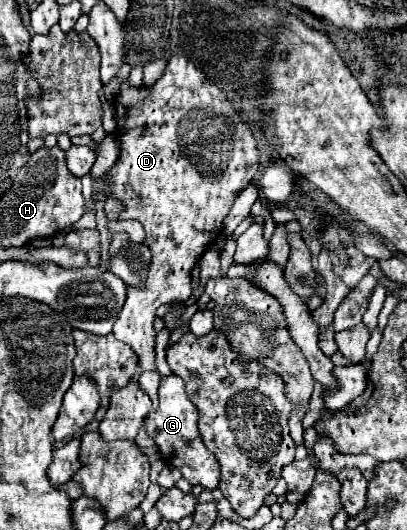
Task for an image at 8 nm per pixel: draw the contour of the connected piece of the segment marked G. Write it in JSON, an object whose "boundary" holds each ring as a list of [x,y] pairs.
{"boundary":[[[162,376],[160,378],[160,388],[158,388],[158,400],[160,406],[154,414],[148,414],[144,426],[148,436],[156,442],[164,464],[166,466],[174,466],[182,472],[182,478],[186,478],[192,486],[200,484],[202,488],[216,488],[218,486],[218,478],[220,478],[220,466],[216,462],[216,458],[206,450],[198,428],[196,428],[196,420],[198,420],[198,410],[194,404],[190,404],[186,392],[184,392],[184,382],[180,376]]]}

